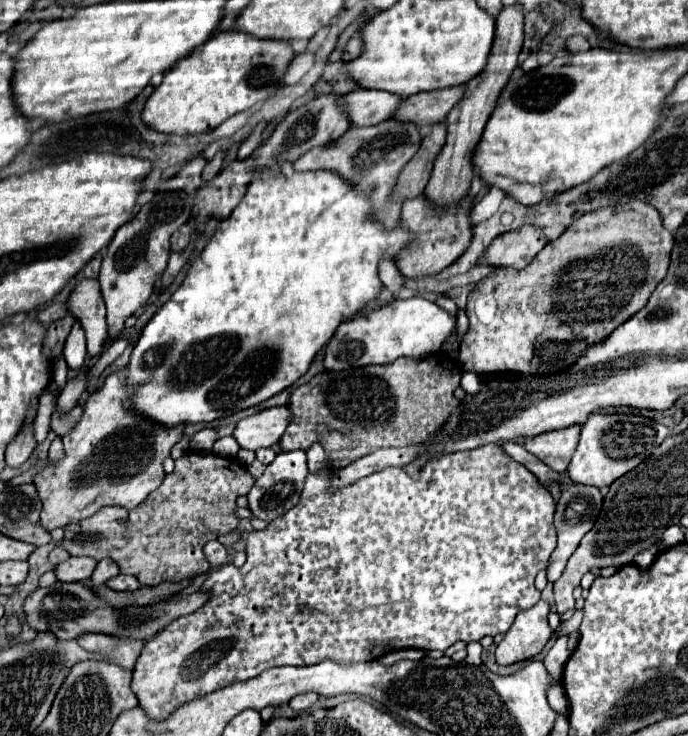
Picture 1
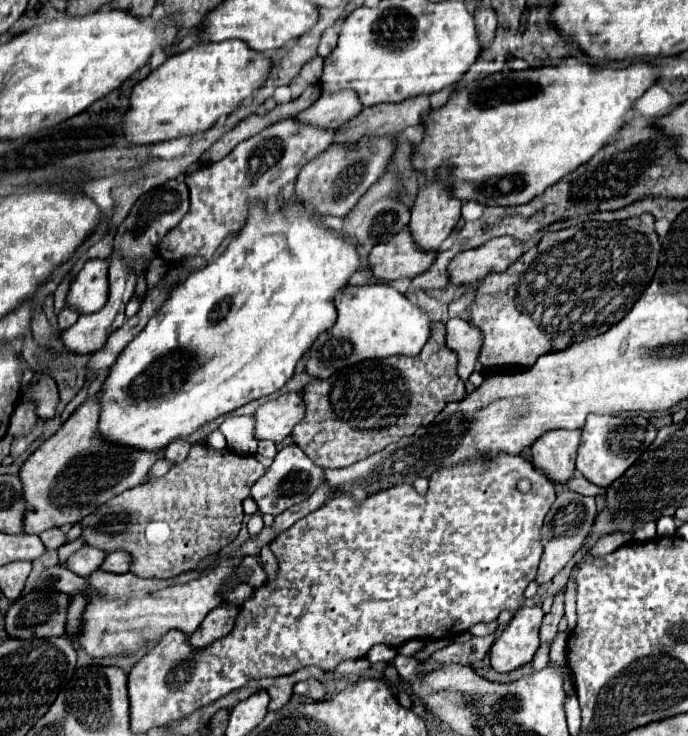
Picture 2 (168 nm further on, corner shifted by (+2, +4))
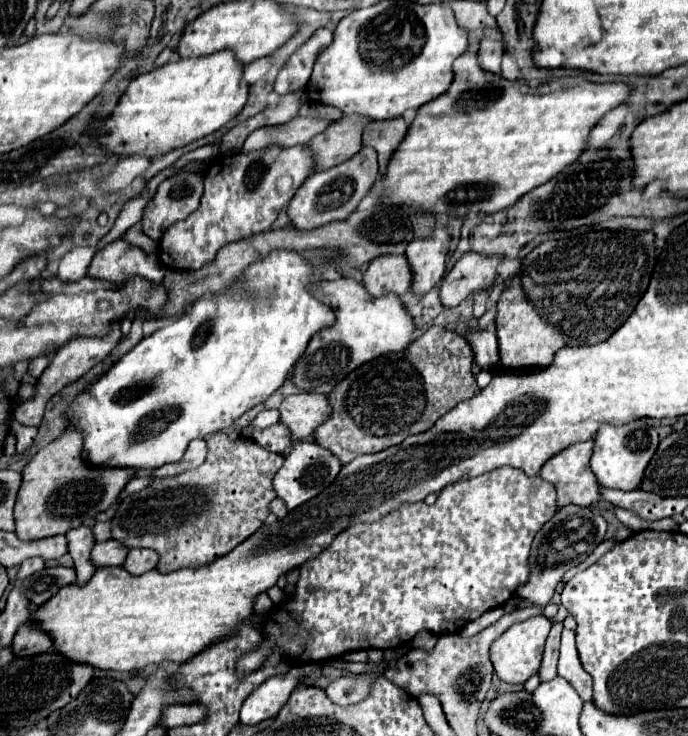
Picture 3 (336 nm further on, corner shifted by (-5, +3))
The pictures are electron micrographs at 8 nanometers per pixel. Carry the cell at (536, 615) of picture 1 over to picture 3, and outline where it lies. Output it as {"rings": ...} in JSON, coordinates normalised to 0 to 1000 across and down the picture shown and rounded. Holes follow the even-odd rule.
{"rings":[[[776,837],[767,840],[756,848],[747,848],[730,861],[712,880],[712,897],[718,902],[718,913],[724,916],[727,924],[741,927],[741,929],[762,929],[773,916],[782,913],[785,897],[788,897],[788,883],[791,883],[791,870],[799,859],[802,845],[794,837]]]}

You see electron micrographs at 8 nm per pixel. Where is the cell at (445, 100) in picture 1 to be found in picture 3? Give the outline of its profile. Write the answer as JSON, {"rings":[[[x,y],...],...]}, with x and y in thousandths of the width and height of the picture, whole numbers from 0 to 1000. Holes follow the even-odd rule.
{"rings":[[[500,158],[477,171],[471,182],[453,188],[451,198],[459,207],[459,231],[471,231],[512,215],[526,201],[526,182],[538,166],[538,160],[526,158]]]}

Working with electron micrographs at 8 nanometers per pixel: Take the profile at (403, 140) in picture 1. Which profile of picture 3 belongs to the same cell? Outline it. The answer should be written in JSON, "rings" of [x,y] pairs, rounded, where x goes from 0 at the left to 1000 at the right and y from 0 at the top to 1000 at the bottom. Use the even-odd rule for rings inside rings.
{"rings":[[[529,198],[509,217],[448,239],[419,277],[419,293],[433,313],[453,313],[485,299],[500,299],[520,283],[523,272],[538,261],[547,242],[549,242],[547,204]]]}

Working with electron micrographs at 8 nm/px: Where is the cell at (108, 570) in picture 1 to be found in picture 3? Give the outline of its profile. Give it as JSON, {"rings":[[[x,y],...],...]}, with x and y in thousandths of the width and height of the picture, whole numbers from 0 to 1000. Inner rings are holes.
{"rings":[[[192,745],[186,747],[183,764],[180,764],[180,774],[186,774],[186,780],[203,783],[215,774],[221,774],[230,764],[230,753],[224,747],[212,747],[212,745]]]}

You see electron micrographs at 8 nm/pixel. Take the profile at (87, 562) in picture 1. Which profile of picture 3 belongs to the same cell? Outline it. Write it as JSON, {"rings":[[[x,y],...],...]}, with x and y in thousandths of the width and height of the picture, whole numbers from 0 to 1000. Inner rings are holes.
{"rings":[[[154,734],[154,736],[145,736],[134,745],[131,758],[134,758],[134,766],[140,772],[145,772],[145,769],[177,769],[183,750],[186,750],[186,745],[174,742],[174,736]]]}

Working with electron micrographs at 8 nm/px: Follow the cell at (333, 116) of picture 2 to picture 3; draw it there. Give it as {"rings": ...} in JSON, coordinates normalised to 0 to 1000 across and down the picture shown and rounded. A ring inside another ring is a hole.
{"rings":[[[430,158],[416,168],[407,171],[390,171],[366,179],[352,204],[378,204],[378,198],[390,198],[390,193],[407,193],[407,198],[430,198],[451,193],[459,182],[471,179],[483,166],[480,163],[459,163],[459,160],[442,160]]]}

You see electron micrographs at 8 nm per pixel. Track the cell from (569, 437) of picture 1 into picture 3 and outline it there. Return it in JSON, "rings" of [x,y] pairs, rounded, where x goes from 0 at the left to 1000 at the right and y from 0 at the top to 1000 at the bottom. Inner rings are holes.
{"rings":[[[860,598],[837,601],[820,609],[814,617],[805,617],[788,633],[785,647],[805,658],[811,668],[811,688],[860,688],[872,679],[872,658],[855,633],[860,606]]]}

